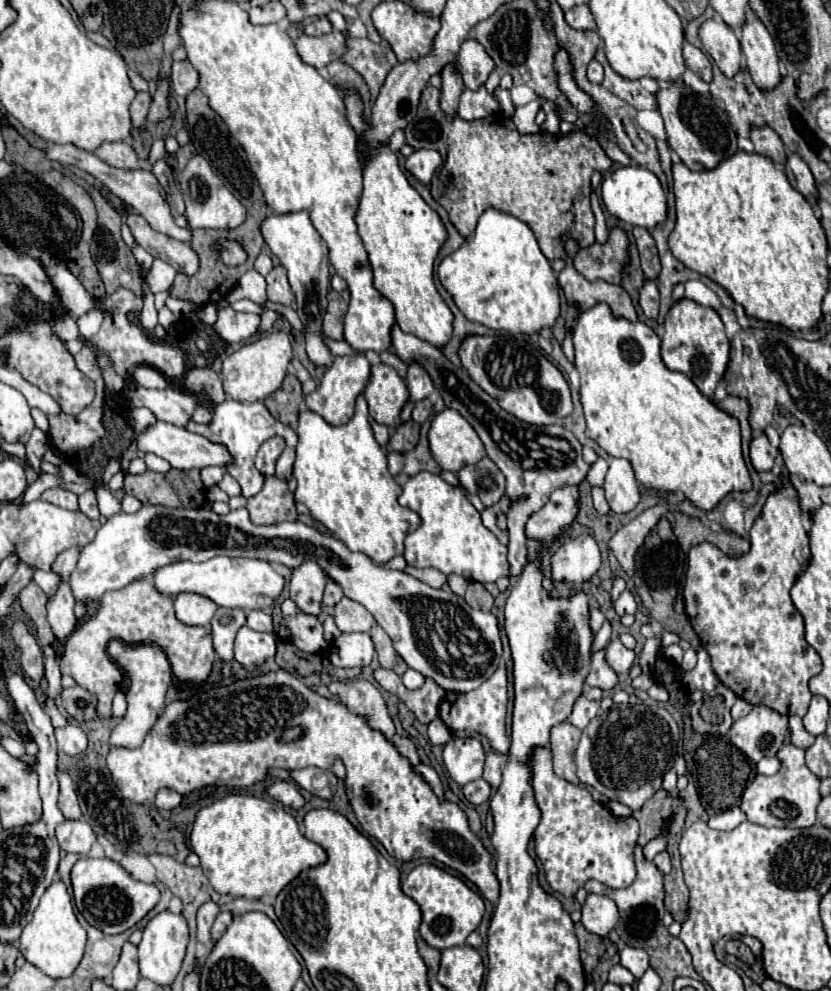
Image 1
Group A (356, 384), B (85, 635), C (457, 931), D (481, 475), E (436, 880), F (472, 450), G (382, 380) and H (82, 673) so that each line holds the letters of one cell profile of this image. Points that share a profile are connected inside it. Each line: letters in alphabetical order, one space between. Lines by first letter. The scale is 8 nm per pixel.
A
B H
C E
D
F
G

